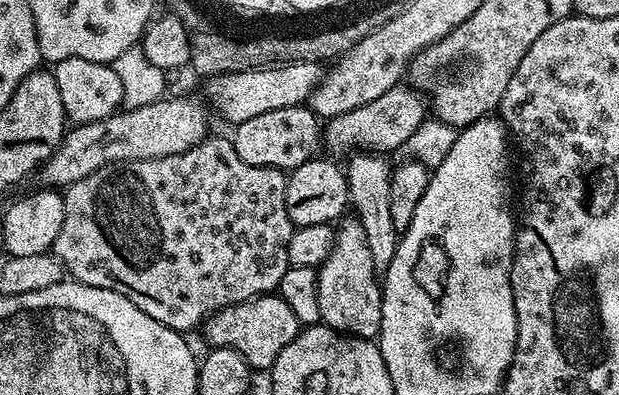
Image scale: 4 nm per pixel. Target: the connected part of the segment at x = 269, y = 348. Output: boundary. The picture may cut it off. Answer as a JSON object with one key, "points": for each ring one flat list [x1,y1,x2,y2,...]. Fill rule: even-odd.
{"points":[[278,294,260,295,256,299,249,299,231,307,225,307,210,316,204,324,206,339,211,348,231,347,236,353,244,357,246,364,255,372,269,372,270,367,280,357,280,349,288,345,298,335,300,324,296,313,292,313,288,301,284,301]]}

